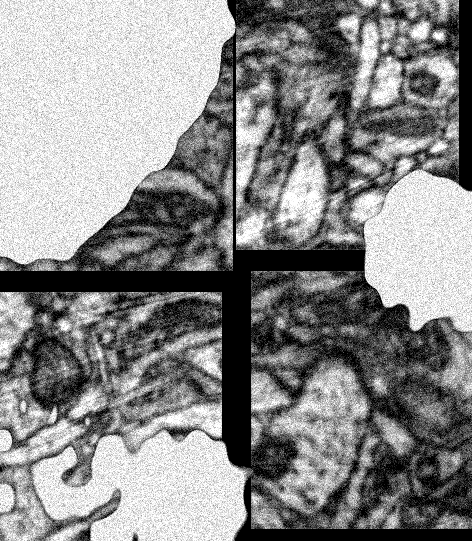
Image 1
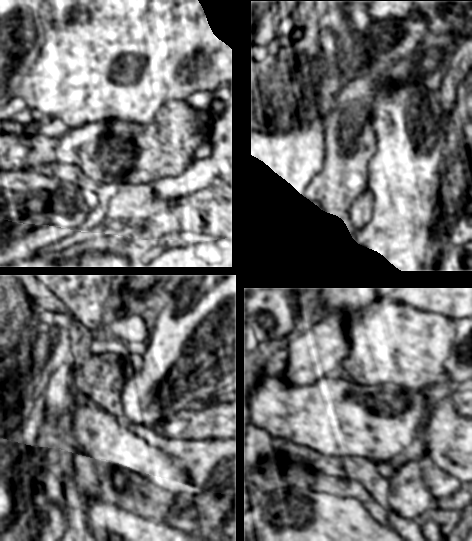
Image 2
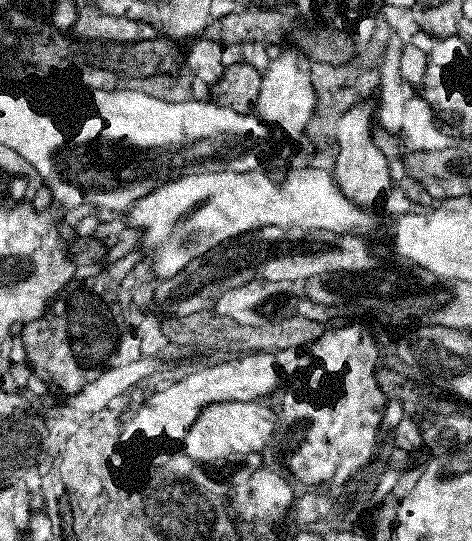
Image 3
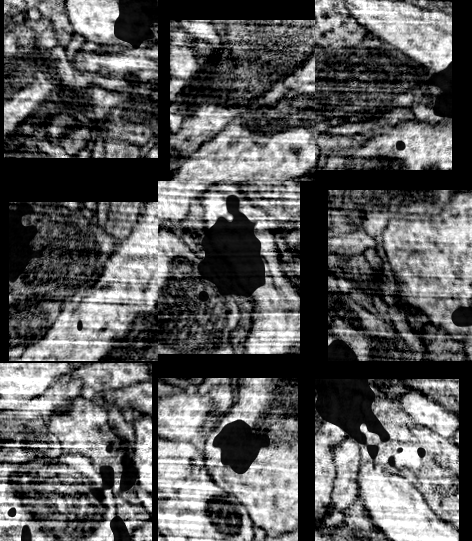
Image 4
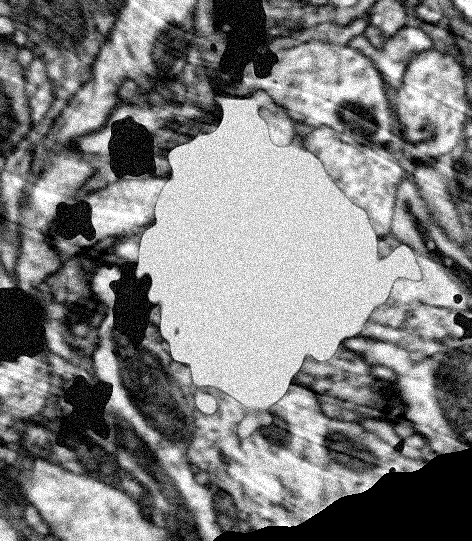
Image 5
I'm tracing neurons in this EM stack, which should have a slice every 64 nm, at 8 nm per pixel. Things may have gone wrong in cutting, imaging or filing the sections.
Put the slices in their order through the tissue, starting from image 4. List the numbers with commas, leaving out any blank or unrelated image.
4, 5, 2, 1, 3

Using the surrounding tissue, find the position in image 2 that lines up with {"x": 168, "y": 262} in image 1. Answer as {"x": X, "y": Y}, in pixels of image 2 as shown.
{"x": 197, "y": 433}

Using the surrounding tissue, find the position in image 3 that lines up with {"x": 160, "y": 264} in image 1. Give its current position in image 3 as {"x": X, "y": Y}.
{"x": 206, "y": 204}

